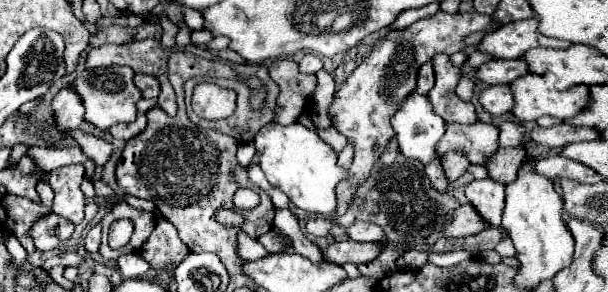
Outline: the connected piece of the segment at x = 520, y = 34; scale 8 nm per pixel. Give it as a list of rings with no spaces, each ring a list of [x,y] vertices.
[[[519,20],[505,24],[493,32],[489,32],[479,44],[477,50],[489,54],[491,58],[521,58],[529,48],[567,48],[571,46],[565,40],[547,38],[539,34],[537,20]]]

